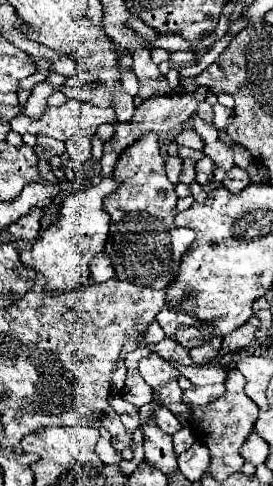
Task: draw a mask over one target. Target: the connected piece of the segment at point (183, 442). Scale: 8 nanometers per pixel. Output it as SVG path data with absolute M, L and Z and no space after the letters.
M188 427L180 429L180 431L178 431L178 445L174 445L176 455L180 455L182 451L186 451L194 441L196 441L196 437L194 437L194 433L192 433Z

